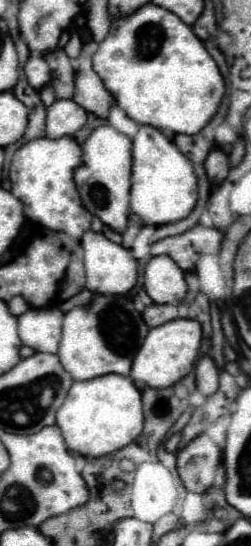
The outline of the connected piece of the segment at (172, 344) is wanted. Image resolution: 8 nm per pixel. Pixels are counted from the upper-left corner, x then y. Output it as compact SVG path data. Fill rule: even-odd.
M173 319L169 323L163 323L161 327L153 327L149 329L143 345L133 357L129 377L153 389L171 387L193 369L195 357L199 353L199 345L201 345L201 325L193 319Z

